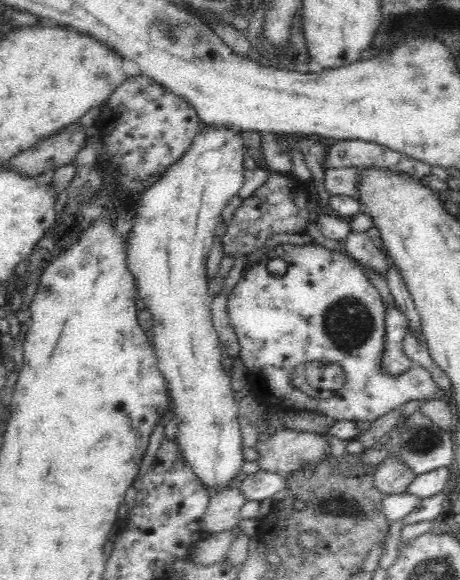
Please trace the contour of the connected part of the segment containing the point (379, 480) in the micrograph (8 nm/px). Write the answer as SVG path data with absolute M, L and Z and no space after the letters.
M391 454L373 470L374 486L384 495L406 493L409 484L417 476L409 469L409 465L401 463Z

